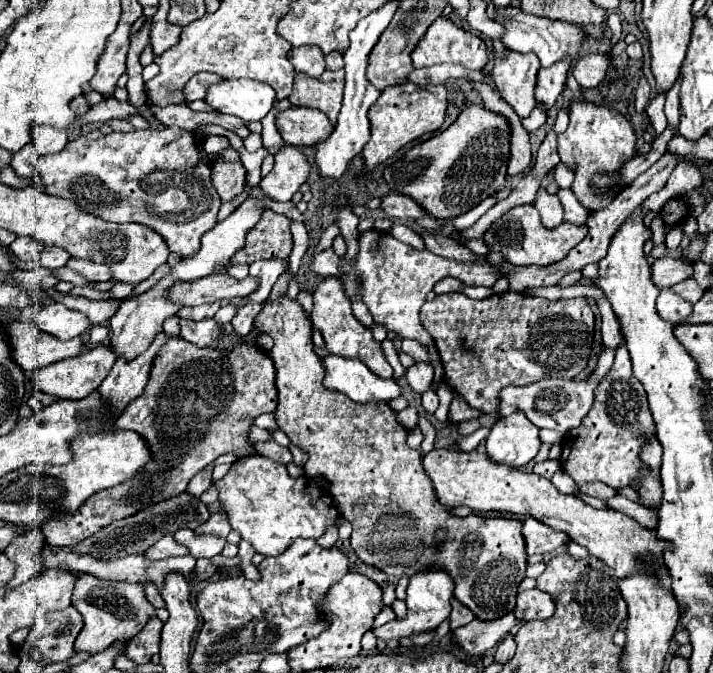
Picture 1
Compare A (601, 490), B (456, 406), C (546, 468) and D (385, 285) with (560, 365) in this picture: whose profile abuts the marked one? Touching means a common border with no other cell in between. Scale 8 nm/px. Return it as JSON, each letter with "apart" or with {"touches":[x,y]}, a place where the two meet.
{"A":"apart","B":{"touches":[469,404]},"C":"apart","D":{"touches":[423,325]}}

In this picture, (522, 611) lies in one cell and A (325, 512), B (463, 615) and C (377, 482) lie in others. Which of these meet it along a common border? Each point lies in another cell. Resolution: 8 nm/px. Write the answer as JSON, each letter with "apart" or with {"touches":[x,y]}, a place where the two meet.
{"A":"apart","B":"apart","C":{"touches":[515,600]}}

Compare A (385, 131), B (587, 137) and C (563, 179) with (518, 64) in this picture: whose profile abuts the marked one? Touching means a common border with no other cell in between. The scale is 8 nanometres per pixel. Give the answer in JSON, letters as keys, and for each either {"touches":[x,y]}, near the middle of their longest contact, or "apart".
{"A":"apart","B":"apart","C":"apart"}

